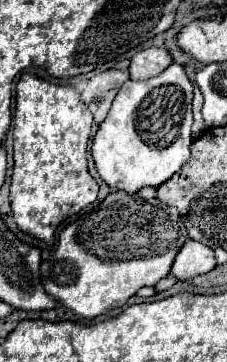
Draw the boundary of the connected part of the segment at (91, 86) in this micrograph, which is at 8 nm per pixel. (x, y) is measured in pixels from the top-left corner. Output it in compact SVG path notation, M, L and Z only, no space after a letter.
M106 70L102 74L92 76L86 82L86 88L82 92L82 100L90 106L94 114L94 122L102 124L120 86L130 78L128 70Z

